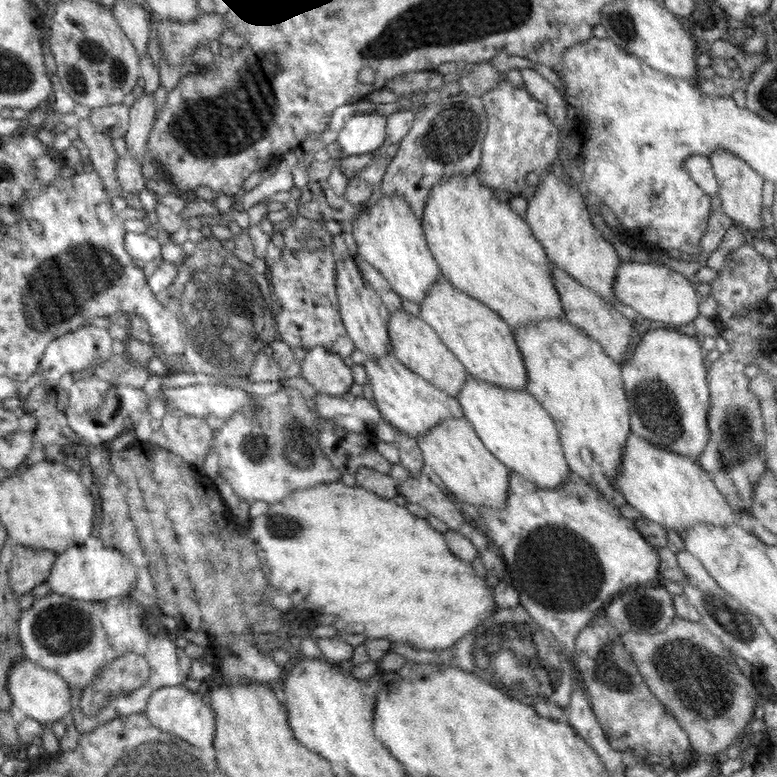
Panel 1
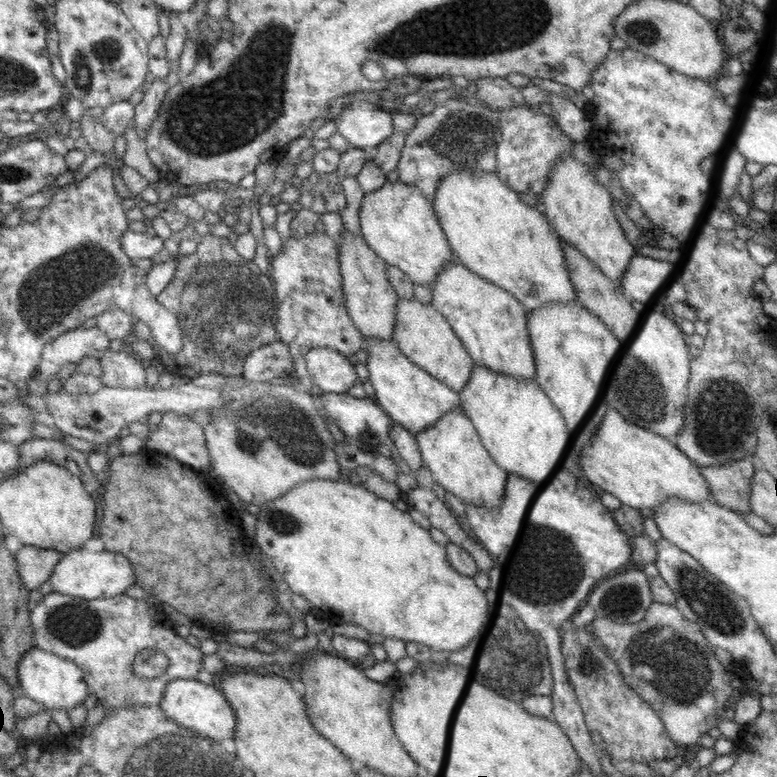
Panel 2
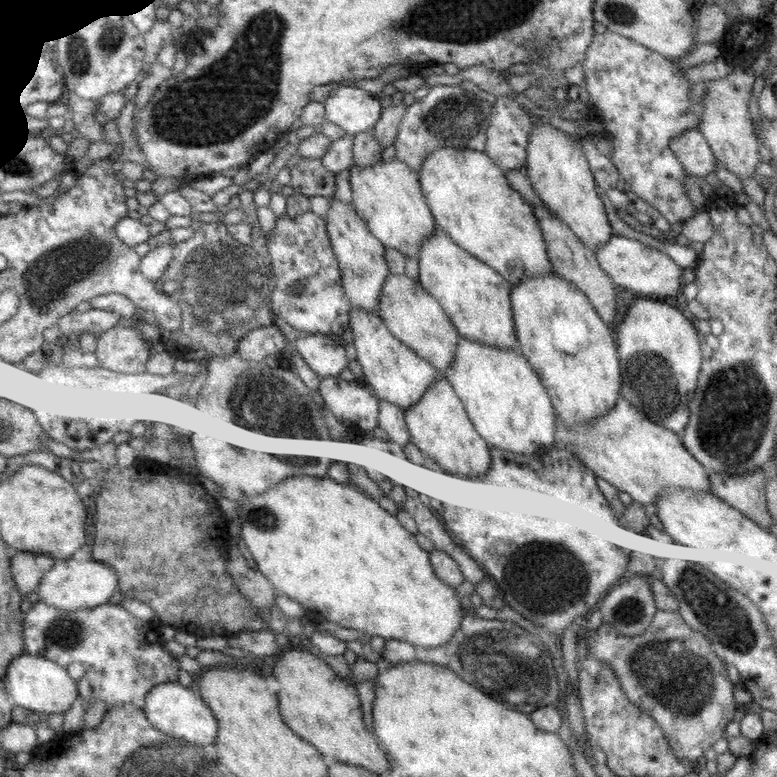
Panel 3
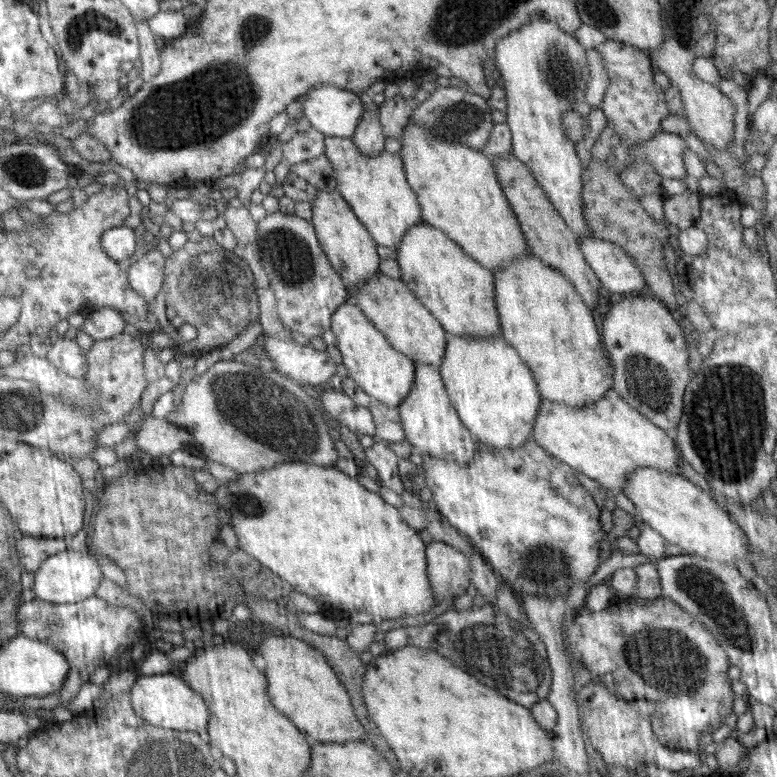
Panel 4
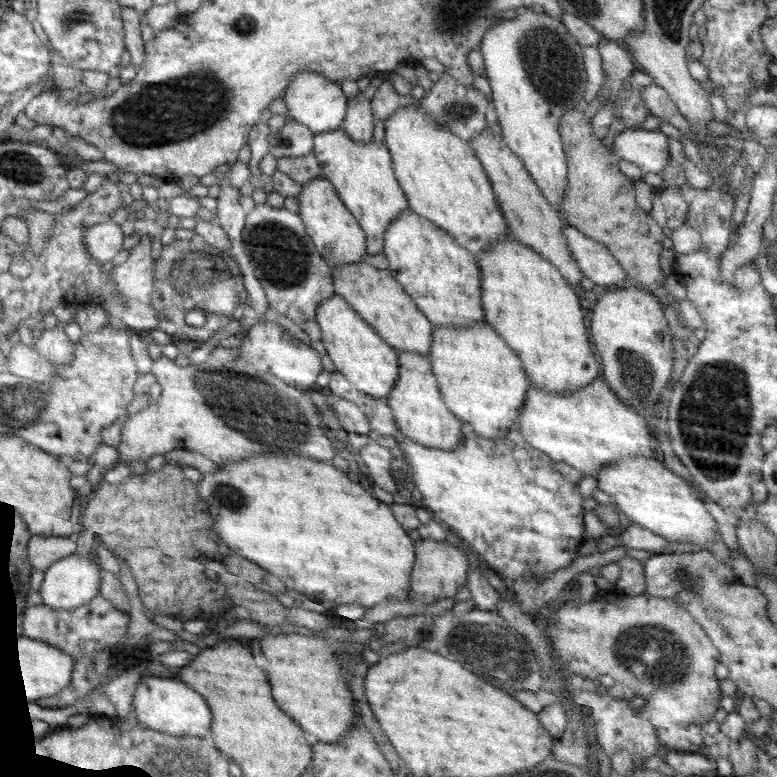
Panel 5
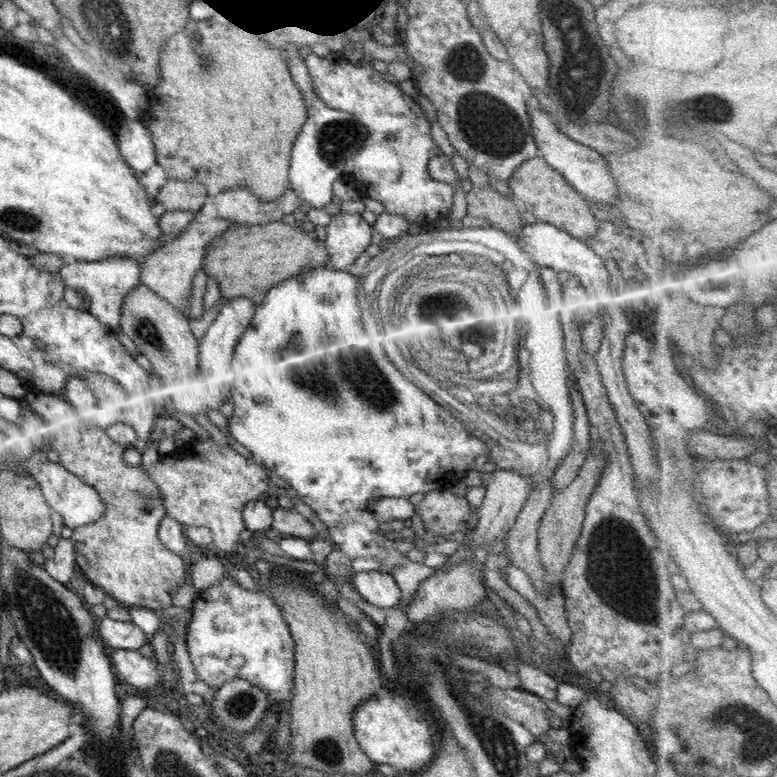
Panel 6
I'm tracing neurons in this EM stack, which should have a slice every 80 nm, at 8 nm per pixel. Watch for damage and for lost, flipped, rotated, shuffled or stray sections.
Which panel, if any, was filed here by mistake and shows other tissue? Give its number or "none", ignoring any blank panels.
6

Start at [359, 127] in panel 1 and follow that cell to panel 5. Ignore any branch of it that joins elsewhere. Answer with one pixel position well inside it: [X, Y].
[312, 100]

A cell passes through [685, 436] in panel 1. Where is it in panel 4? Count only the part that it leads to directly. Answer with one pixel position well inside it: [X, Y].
[649, 354]

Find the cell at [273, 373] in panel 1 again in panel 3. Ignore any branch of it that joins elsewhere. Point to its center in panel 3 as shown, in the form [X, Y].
[265, 341]

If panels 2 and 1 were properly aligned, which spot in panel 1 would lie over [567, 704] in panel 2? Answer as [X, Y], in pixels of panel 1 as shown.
[583, 711]

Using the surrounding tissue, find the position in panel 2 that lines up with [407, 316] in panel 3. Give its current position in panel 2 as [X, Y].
[415, 334]

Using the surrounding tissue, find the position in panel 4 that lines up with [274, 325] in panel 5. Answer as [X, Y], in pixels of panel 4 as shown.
[283, 328]

